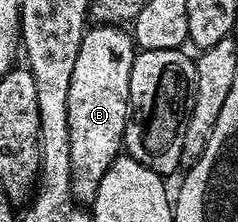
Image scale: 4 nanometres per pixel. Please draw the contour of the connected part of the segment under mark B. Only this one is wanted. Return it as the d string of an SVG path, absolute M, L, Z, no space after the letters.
M93 24L86 29L83 40L79 44L79 56L75 56L75 68L71 72L71 89L67 91L67 136L71 140L71 188L73 189L73 197L82 204L92 204L96 199L96 193L99 192L100 181L106 175L108 168L117 156L122 153L123 143L125 141L125 129L131 117L131 107L129 97L131 96L131 68L133 61L138 56L135 49L132 33L128 29L122 28L117 24Z

